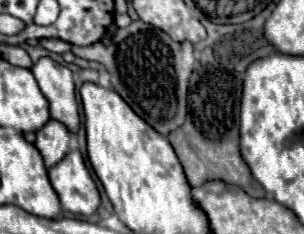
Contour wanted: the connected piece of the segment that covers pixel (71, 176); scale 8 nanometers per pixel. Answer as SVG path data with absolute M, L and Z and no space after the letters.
M70 151L62 161L50 167L48 177L64 211L92 215L100 207L96 183L88 173L80 151Z

